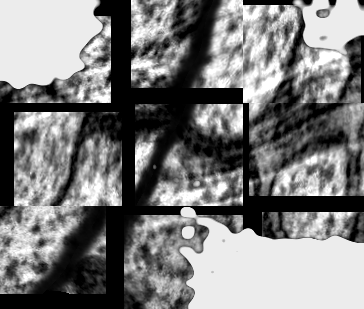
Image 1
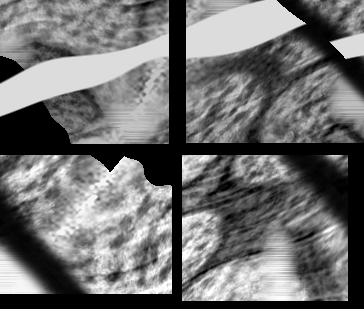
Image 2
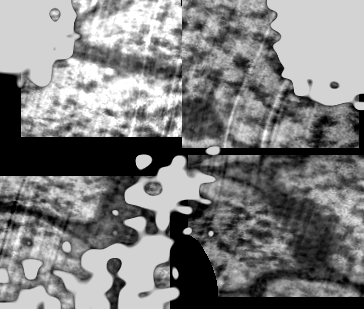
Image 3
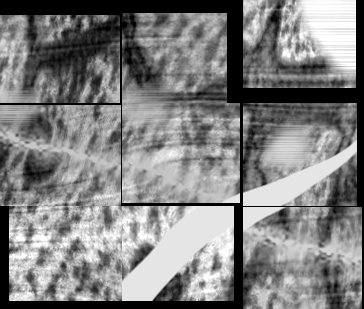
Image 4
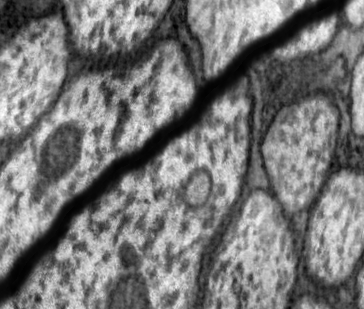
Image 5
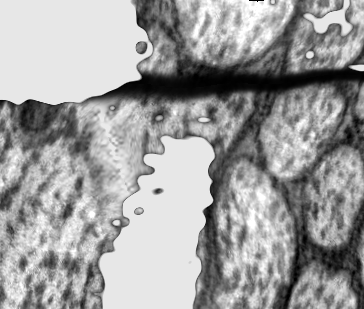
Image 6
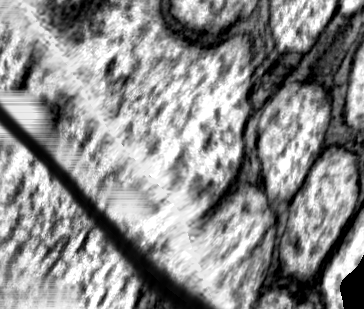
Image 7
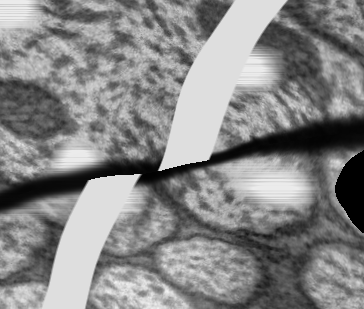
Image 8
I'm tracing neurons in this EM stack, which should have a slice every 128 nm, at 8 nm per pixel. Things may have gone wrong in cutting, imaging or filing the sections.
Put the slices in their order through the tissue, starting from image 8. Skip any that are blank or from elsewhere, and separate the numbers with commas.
8, 7, 6, 5, 4, 3, 2, 1

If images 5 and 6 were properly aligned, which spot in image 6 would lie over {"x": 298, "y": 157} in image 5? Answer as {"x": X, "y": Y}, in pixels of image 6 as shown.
{"x": 297, "y": 146}

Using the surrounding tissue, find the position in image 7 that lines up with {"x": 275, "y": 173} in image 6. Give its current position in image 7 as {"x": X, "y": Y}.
{"x": 273, "y": 209}

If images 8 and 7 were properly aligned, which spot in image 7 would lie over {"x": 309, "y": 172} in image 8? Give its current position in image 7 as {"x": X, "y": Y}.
{"x": 218, "y": 24}

